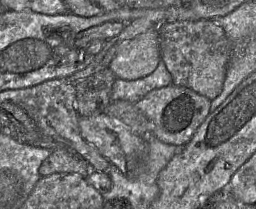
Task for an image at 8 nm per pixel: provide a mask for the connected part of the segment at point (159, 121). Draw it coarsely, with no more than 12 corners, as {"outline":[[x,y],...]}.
{"outline":[[187,87],[149,92],[135,106],[152,136],[185,146],[211,112]]}

